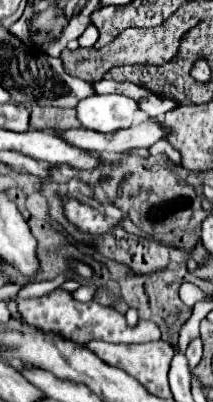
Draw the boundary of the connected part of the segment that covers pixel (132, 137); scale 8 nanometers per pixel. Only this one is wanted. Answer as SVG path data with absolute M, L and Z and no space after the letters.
M149 118L139 126L131 126L117 132L93 132L87 128L71 128L69 132L53 132L57 136L63 136L63 140L69 140L69 144L77 148L85 148L89 152L97 154L121 154L135 148L149 148L159 138L167 136L167 130L161 128L159 120Z

